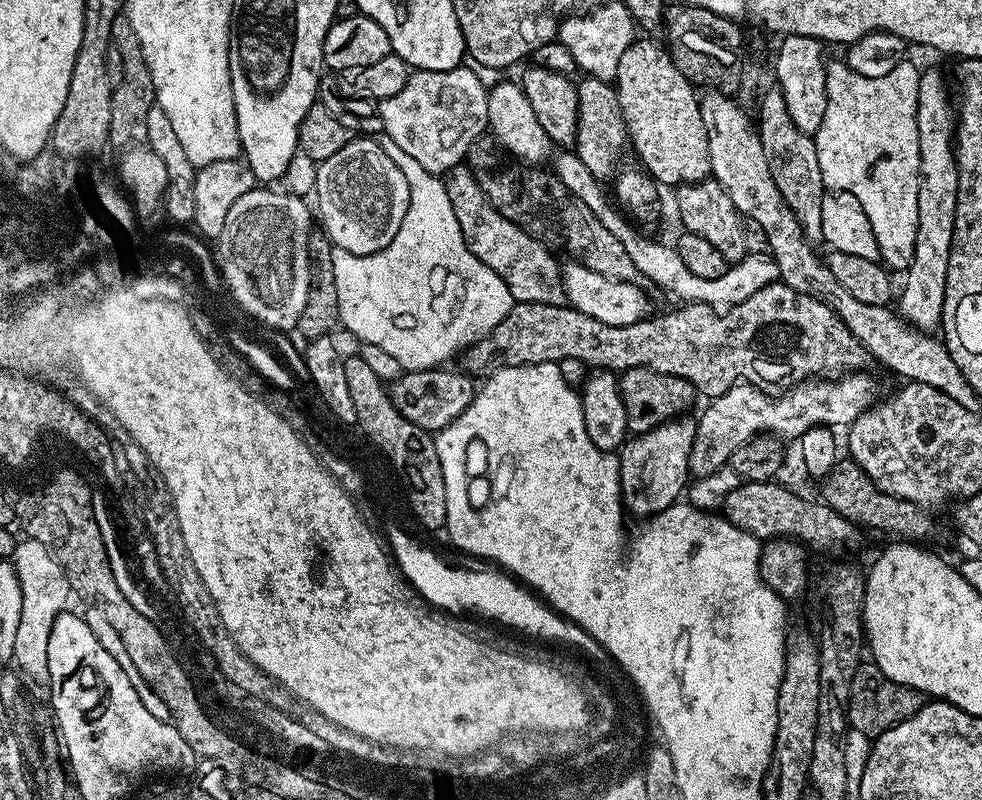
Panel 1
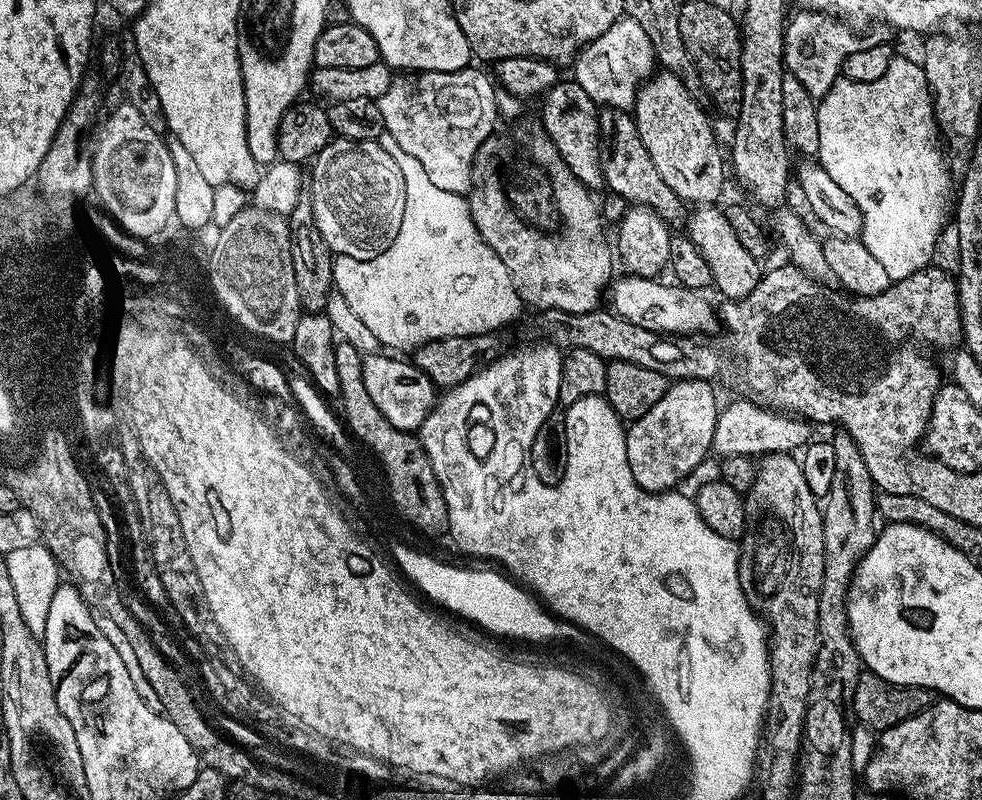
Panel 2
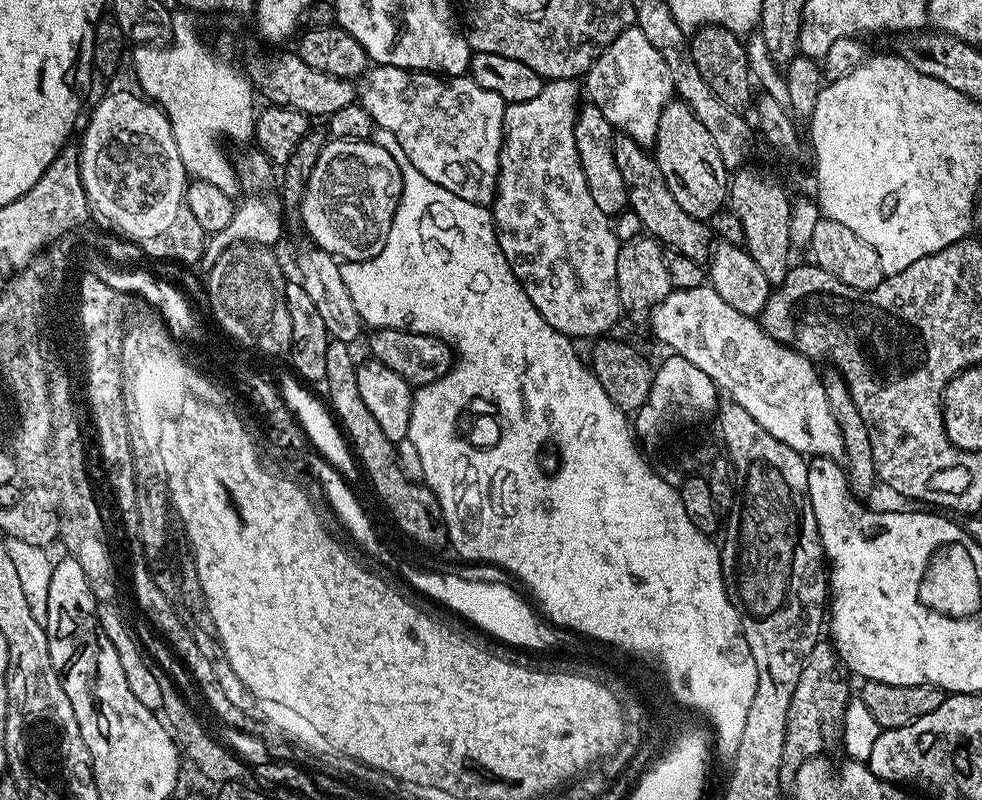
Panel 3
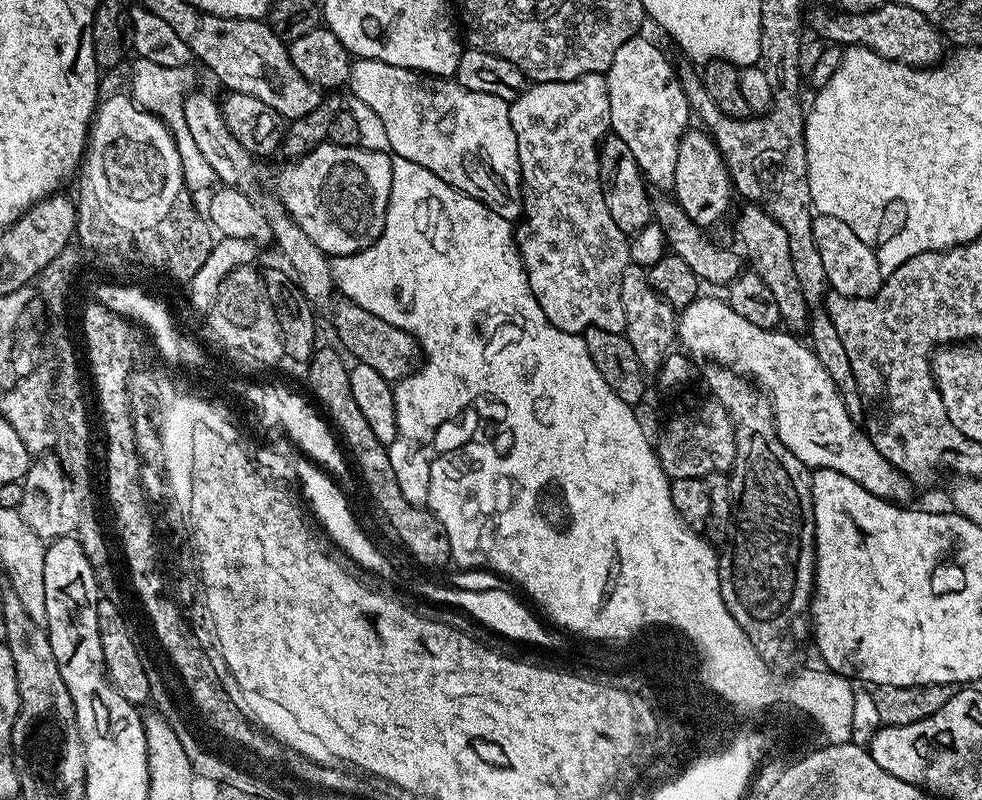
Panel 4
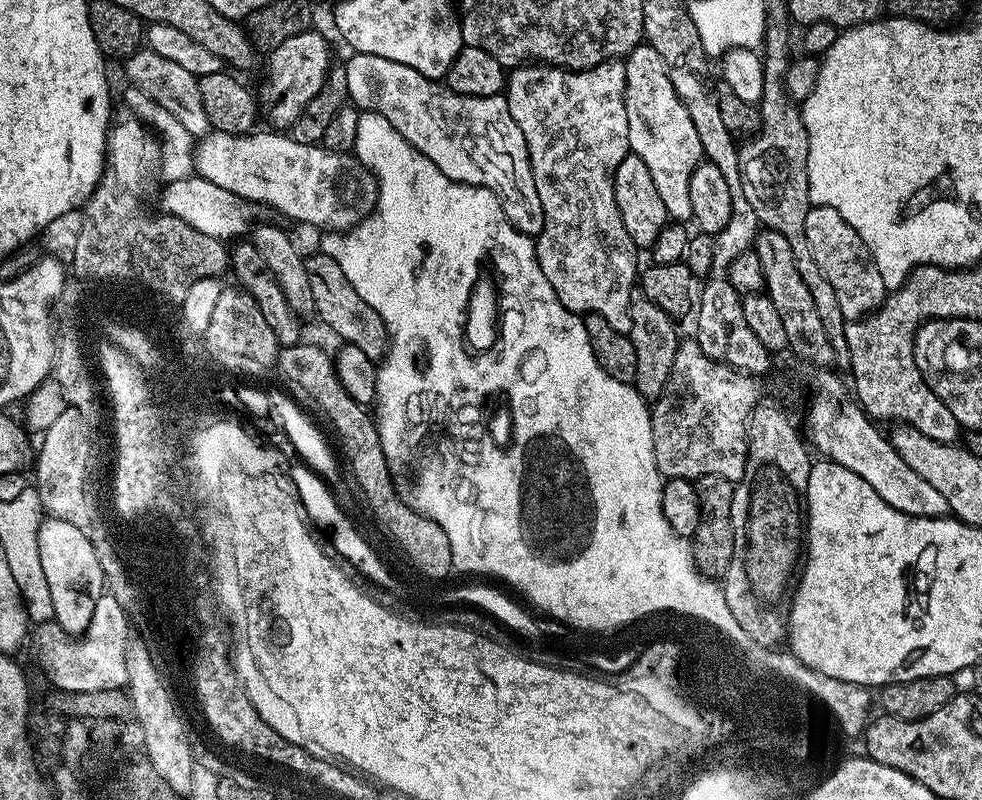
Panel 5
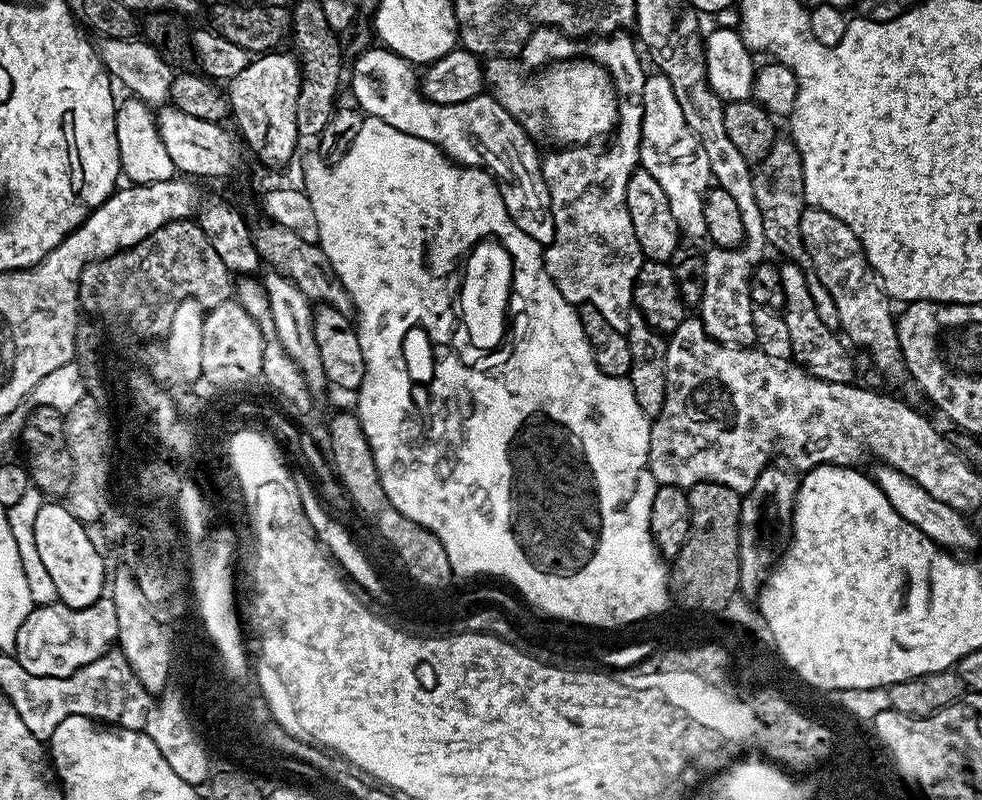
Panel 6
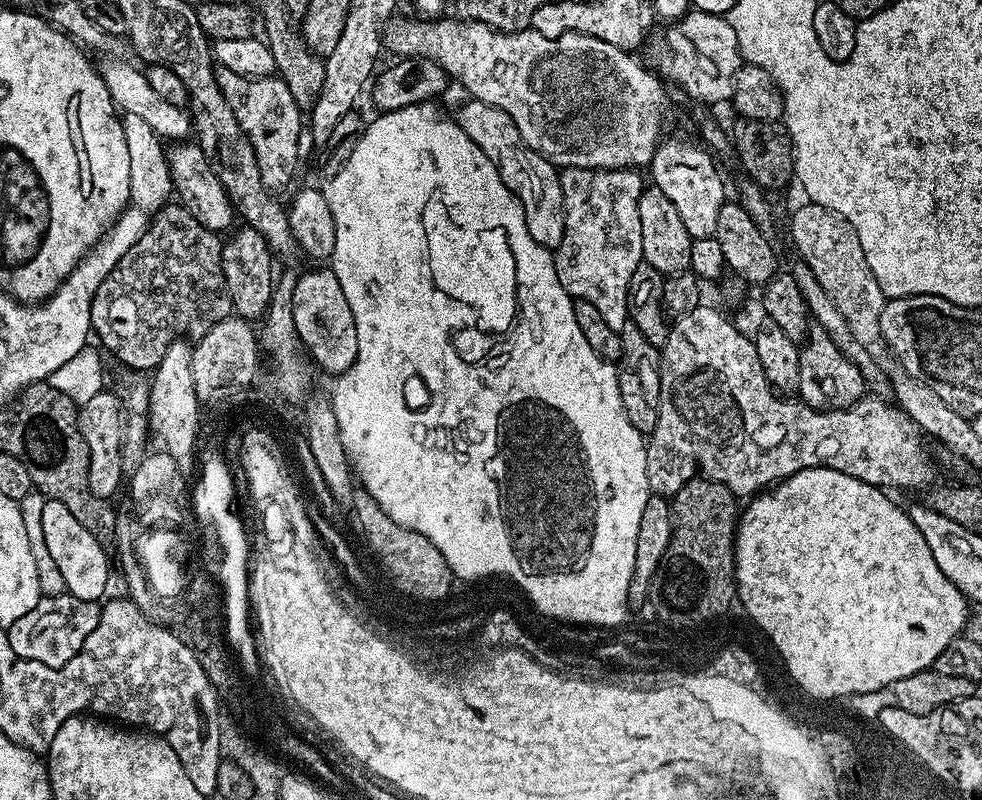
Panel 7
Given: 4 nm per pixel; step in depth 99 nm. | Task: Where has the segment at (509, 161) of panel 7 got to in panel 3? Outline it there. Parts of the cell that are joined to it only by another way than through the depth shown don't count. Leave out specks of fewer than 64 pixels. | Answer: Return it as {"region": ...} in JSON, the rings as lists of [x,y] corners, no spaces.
{"region":[[[377,64],[369,67],[358,92],[358,103],[367,110],[376,128],[385,128],[398,138],[398,146],[406,150],[406,158],[430,182],[466,198],[466,202],[491,205],[496,199],[500,179],[500,148],[504,144],[503,98],[490,90],[482,90],[471,76],[445,78],[434,72]]]}

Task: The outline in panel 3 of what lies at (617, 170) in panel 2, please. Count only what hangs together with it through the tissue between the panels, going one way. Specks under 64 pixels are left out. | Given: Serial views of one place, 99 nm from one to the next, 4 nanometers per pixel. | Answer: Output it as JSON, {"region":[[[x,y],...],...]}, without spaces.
{"region":[[[617,135],[612,142],[614,160],[618,162],[618,170],[622,170],[622,182],[626,182],[628,191],[628,208],[640,219],[640,224],[647,235],[659,240],[665,249],[686,254],[686,258],[704,262],[711,257],[714,247],[714,233],[707,223],[682,210],[674,199],[674,194],[666,186],[662,178],[662,170],[656,165],[655,155],[646,153],[645,145],[631,140],[629,136]]]}

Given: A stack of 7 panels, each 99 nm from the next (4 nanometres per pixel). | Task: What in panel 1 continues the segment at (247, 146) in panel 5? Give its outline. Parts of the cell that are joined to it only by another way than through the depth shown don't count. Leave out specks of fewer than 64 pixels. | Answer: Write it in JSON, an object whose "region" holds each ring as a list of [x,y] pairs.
{"region":[[[352,138],[346,146],[342,146],[342,150],[338,150],[338,154],[332,155],[331,158],[319,161],[316,166],[316,191],[314,193],[314,204],[318,209],[318,220],[322,225],[323,233],[331,240],[336,248],[346,250],[355,256],[369,256],[378,250],[382,250],[386,246],[390,246],[390,242],[394,242],[394,234],[398,234],[398,226],[402,226],[402,218],[406,218],[406,210],[410,206],[410,186],[406,182],[406,174],[402,174],[402,170],[398,170],[398,166],[394,166],[394,162],[390,158],[390,154],[386,154],[386,150],[382,150],[379,139],[376,138]]]}

